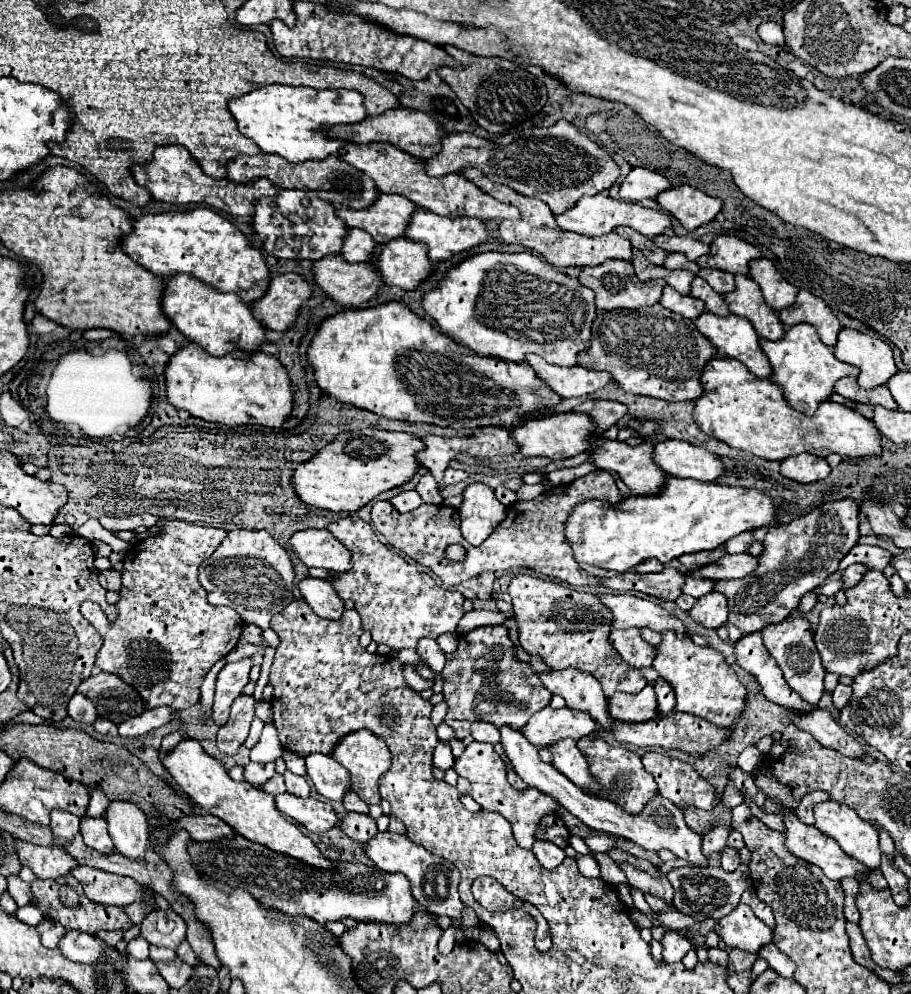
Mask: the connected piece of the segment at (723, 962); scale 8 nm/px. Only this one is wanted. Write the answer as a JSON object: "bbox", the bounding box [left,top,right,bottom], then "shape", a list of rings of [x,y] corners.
{"bbox":[708,947,729,967],"shape":[[[718,947],[709,948],[708,949],[708,960],[716,965],[727,967],[729,963],[729,956],[725,950],[720,949]]]}

